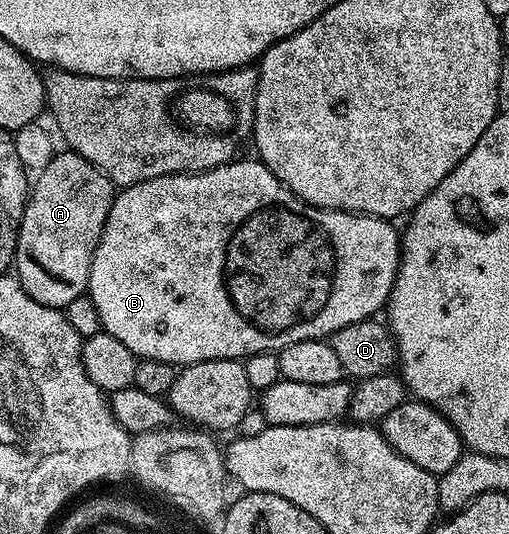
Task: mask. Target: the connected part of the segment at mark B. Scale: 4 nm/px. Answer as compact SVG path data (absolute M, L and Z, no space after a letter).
M252 156L242 158L195 174L167 174L142 180L133 186L123 187L113 197L90 264L86 293L96 309L101 331L114 336L114 340L122 340L122 344L126 344L137 359L162 360L177 368L219 358L243 360L258 352L271 354L282 351L302 340L327 339L334 332L346 328L346 324L367 322L387 307L400 267L401 231L395 230L389 219L375 218L372 214L348 214L344 210L319 210L317 206L308 206L302 199L288 193L288 189L263 162Z

